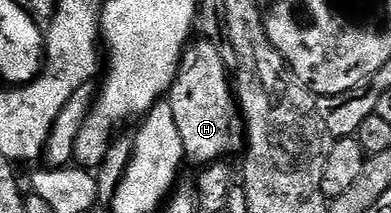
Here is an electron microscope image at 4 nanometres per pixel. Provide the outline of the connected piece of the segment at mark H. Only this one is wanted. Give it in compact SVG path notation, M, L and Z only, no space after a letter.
M193 39L180 58L180 71L166 97L174 110L178 134L182 134L184 155L196 166L223 161L231 152L239 153L246 137L230 76L224 73L224 60L212 44Z

